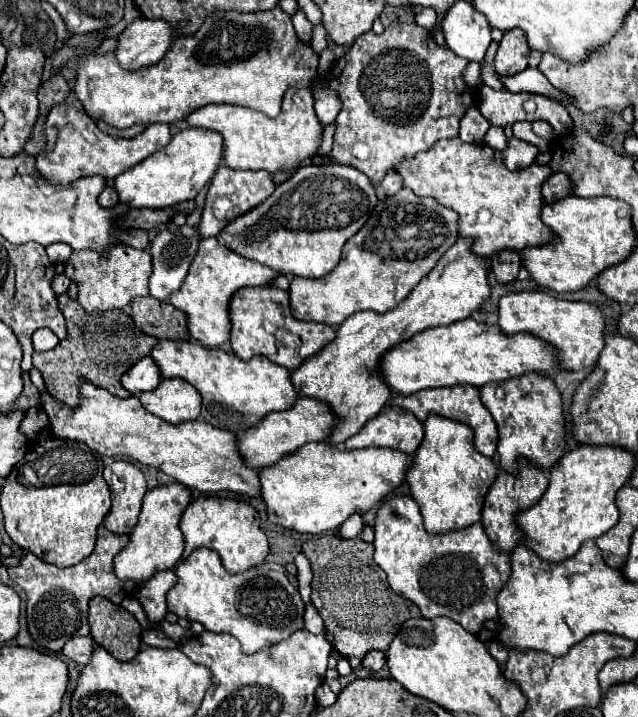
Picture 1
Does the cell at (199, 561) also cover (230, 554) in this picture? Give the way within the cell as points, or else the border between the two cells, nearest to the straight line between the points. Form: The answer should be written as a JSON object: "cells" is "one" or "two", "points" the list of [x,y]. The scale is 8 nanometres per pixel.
{"cells":"two","points":[[181,560],[188,559],[196,550],[213,550],[220,555],[225,569],[230,574],[244,573],[266,562]]}

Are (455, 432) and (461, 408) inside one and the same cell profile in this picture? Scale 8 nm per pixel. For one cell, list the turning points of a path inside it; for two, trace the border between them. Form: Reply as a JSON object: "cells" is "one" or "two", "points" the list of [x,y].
{"cells":"two","points":[[424,422],[429,418],[429,415],[440,415],[442,418],[469,425],[474,431],[474,444],[477,451],[480,451],[487,457],[495,458]]}

